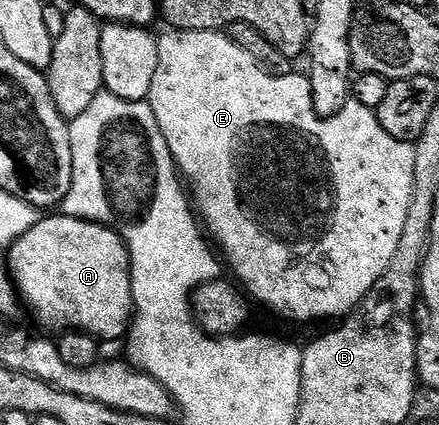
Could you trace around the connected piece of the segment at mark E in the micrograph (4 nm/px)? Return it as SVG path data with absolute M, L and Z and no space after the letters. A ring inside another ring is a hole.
M169 29L166 30L166 32L165 36L161 35L157 40L158 64L155 68L155 77L152 78L147 102L151 105L151 109L155 113L155 121L159 121L159 129L163 129L163 137L167 137L167 145L171 149L173 160L177 163L177 170L183 176L184 182L191 192L191 199L195 204L196 214L199 216L204 230L211 236L211 239L211 234L213 234L214 240L212 239L212 242L216 244L219 251L219 246L221 246L222 252L220 251L220 254L223 256L223 259L223 254L225 254L226 260L224 259L224 262L227 264L227 267L227 262L229 262L230 269L237 274L237 276L235 276L236 282L240 284L254 300L257 298L263 306L270 307L275 314L282 315L285 319L294 319L297 323L309 323L312 319L333 319L332 321L337 321L351 314L352 311L356 311L357 308L361 306L362 301L368 297L369 290L379 281L379 277L383 277L387 265L391 265L391 257L395 257L395 249L399 249L399 237L403 237L403 224L407 222L407 209L411 209L411 193L415 185L414 144L404 143L395 137L391 137L391 133L387 133L387 129L383 129L383 125L378 121L376 110L356 101L345 103L343 109L339 109L339 113L335 113L329 119L321 119L313 108L313 90L311 89L308 78L306 78L304 74L272 75L271 73L267 73L253 60L251 53L239 49L239 45L235 45L235 41L231 41L225 31L174 31Z

